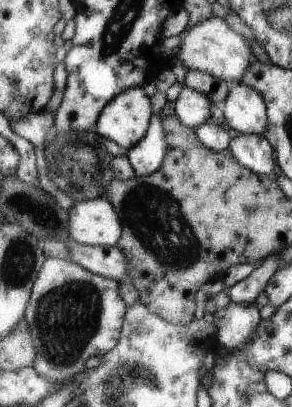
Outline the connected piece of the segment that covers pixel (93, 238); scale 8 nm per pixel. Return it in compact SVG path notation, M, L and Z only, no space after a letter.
M101 195L74 202L66 211L70 241L85 246L114 246L122 233L118 213Z

